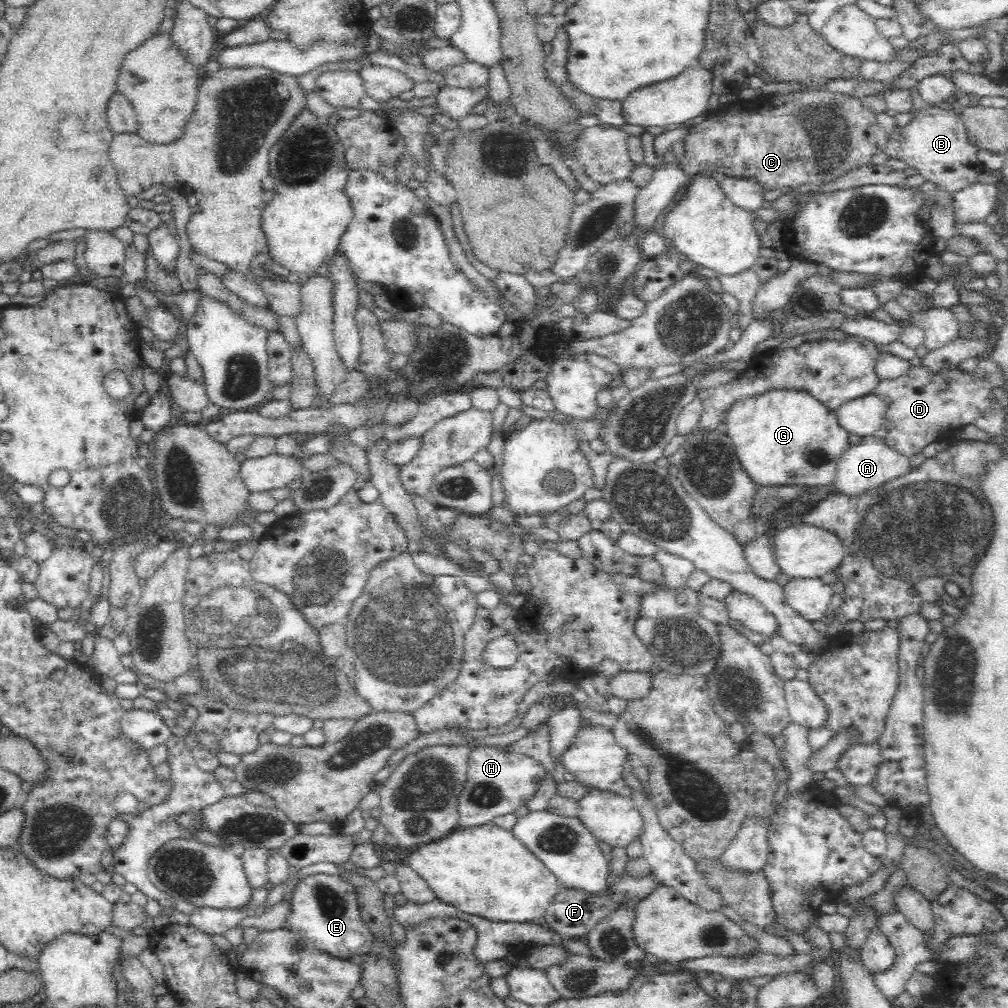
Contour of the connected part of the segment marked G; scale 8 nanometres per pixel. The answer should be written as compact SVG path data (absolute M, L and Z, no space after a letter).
M776 389L736 399L724 414L722 422L726 434L736 447L742 467L755 484L806 483L818 486L833 482L840 455L850 448L848 431L840 426L836 410L828 408L820 399L803 390Z

